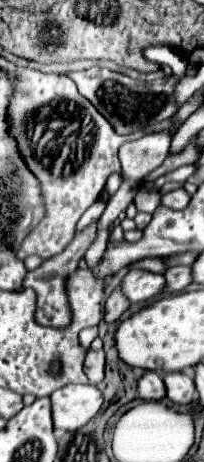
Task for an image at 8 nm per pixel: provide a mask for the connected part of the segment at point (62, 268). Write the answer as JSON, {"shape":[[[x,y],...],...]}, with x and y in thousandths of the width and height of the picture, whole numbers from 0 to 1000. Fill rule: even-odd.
{"shape":[[[485,476],[446,481],[426,494],[407,494],[368,511],[368,519],[319,537],[319,545],[240,558],[240,563],[221,563],[181,584],[162,584],[162,589],[132,593],[123,619],[162,623],[181,632],[181,645],[191,645],[191,680],[181,680],[191,684],[191,701],[250,706],[250,710],[319,710],[319,706],[348,701],[358,684],[348,684],[348,662],[338,662],[338,645],[328,645],[328,606],[377,584],[377,571],[407,558],[417,541],[466,524],[475,498],[485,498],[475,489],[485,489]]]}

